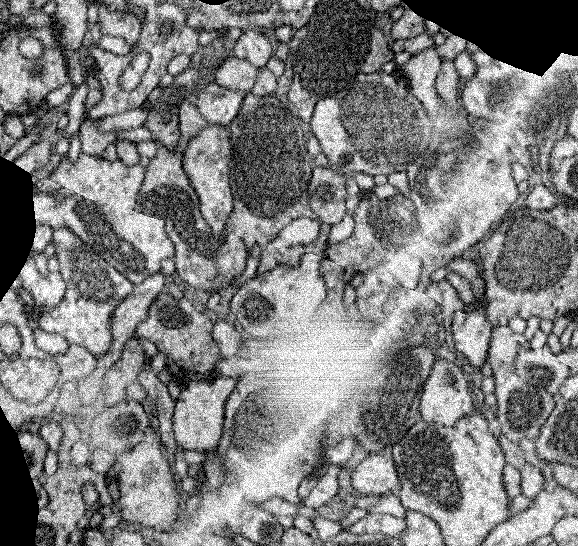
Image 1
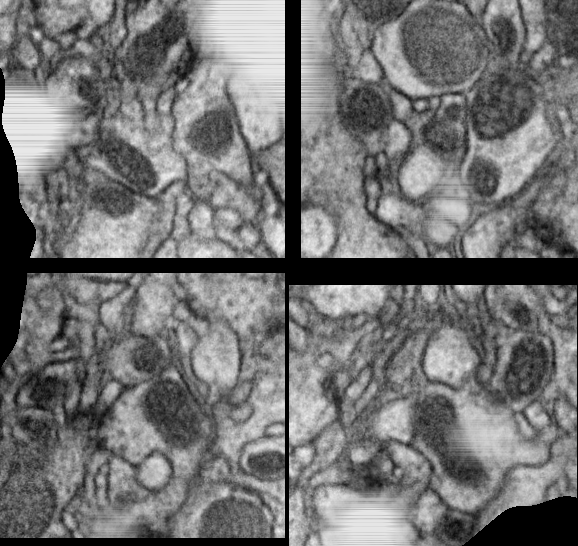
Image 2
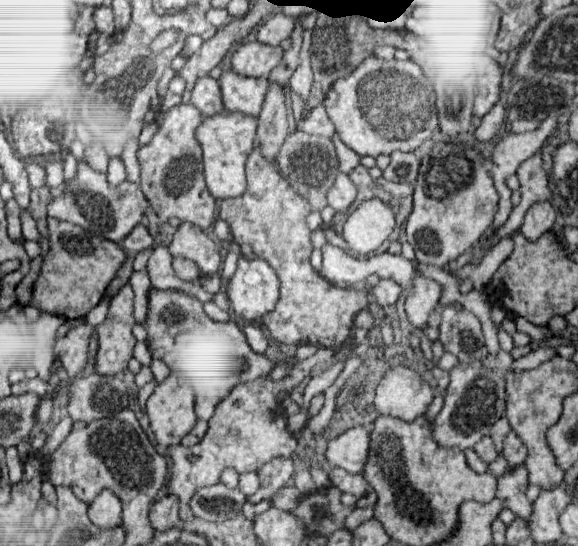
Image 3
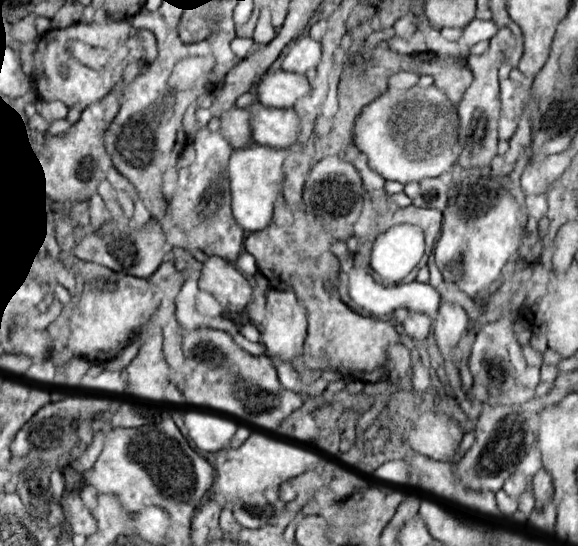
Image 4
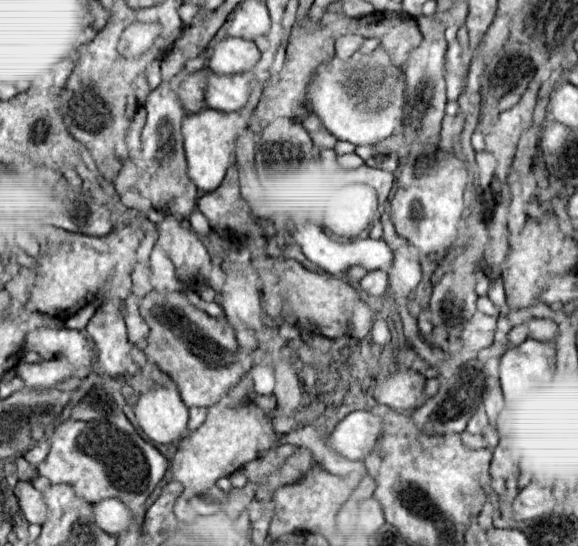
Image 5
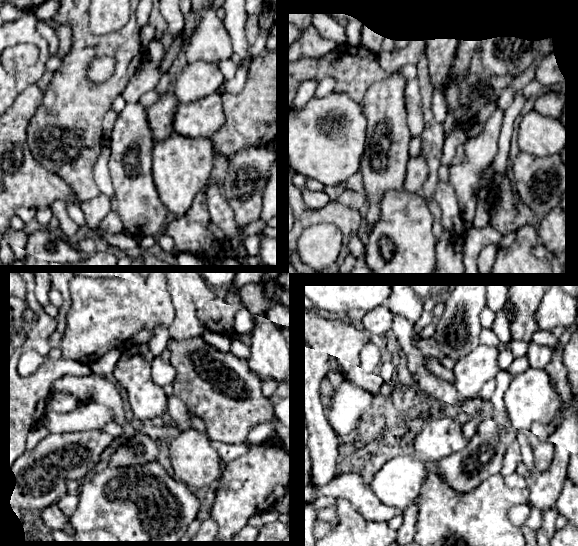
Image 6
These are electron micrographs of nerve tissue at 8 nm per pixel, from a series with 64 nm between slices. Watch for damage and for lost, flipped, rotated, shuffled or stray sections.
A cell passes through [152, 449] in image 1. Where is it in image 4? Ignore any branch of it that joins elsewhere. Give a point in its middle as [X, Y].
[150, 465]

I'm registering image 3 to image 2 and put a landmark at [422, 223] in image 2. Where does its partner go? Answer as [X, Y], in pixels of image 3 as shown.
[366, 280]

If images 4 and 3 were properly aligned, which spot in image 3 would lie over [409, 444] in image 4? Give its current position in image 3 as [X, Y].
[379, 408]

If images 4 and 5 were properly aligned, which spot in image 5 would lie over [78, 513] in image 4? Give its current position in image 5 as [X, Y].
[33, 503]

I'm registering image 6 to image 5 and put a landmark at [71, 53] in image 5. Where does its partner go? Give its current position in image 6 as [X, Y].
[33, 85]

